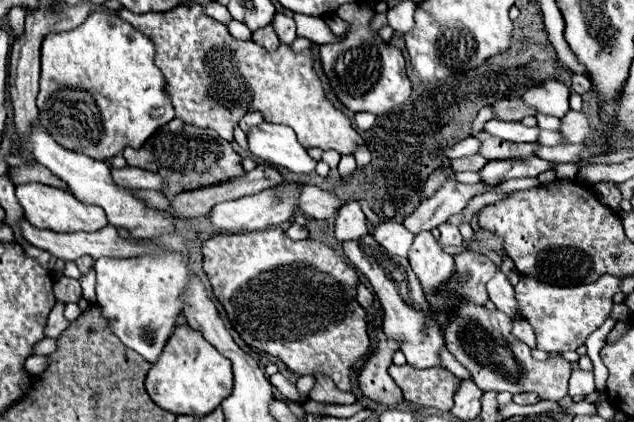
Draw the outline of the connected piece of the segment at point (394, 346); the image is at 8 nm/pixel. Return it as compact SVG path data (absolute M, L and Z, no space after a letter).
M379 310L373 316L377 346L359 372L359 388L361 388L363 396L367 396L369 400L373 400L377 404L397 406L403 402L403 394L401 394L401 388L389 376L387 368L391 366L391 356L395 350L399 350L401 342L393 340L393 338L385 338L381 320L383 320L383 312Z

